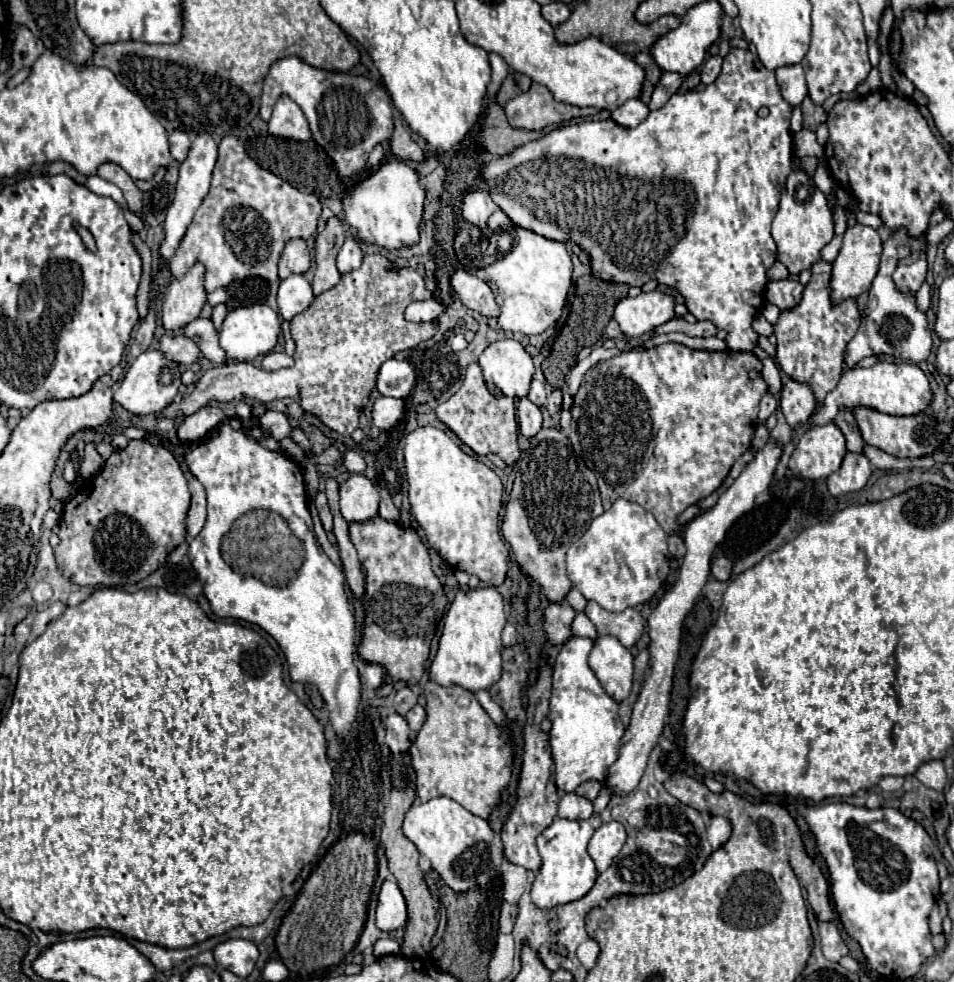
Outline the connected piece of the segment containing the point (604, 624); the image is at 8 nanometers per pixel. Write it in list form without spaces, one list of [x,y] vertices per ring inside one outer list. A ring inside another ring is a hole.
[[[588,602],[584,612],[596,626],[598,636],[614,636],[626,648],[632,648],[644,632],[644,620],[634,608],[626,608],[620,614],[612,614],[600,608],[596,602]]]

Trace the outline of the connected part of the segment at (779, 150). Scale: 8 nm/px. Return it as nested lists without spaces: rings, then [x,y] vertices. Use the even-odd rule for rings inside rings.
[[[732,48],[728,56],[724,58],[722,72],[720,76],[700,88],[700,90],[688,90],[684,94],[674,94],[660,110],[650,112],[650,116],[638,124],[636,128],[626,128],[616,124],[612,118],[594,122],[594,120],[584,120],[578,124],[568,124],[562,128],[556,128],[548,132],[544,138],[534,140],[526,144],[526,148],[518,148],[518,152],[510,152],[506,156],[500,156],[494,162],[488,162],[484,166],[484,188],[492,190],[494,188],[494,202],[508,214],[508,218],[526,230],[532,230],[548,240],[558,240],[558,242],[574,242],[578,244],[584,252],[588,252],[590,262],[592,262],[592,274],[600,280],[606,282],[624,282],[628,286],[642,286],[648,280],[658,280],[660,284],[666,284],[674,288],[678,294],[684,296],[688,312],[696,320],[710,320],[718,328],[728,332],[728,348],[730,350],[744,350],[752,352],[758,344],[758,334],[752,330],[752,318],[762,310],[764,306],[764,288],[766,288],[766,270],[776,262],[776,244],[770,236],[770,224],[772,218],[778,210],[780,202],[780,190],[782,182],[786,182],[788,174],[792,171],[793,153],[793,133],[790,130],[790,112],[792,106],[782,98],[780,88],[776,84],[776,76],[772,70],[766,70],[760,62],[758,56],[752,54],[750,50],[740,50]],[[766,106],[770,114],[766,118],[758,118],[758,108]],[[514,176],[528,176],[528,182],[518,182]],[[530,176],[544,176],[540,186],[534,192],[534,180]],[[700,176],[700,194],[696,194],[696,178]]]

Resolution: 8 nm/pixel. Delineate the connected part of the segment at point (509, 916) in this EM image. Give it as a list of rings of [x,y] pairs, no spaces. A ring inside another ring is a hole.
[[[502,904],[502,908],[500,908],[500,932],[504,932],[504,934],[512,932],[516,914],[518,914],[518,908],[514,904]]]

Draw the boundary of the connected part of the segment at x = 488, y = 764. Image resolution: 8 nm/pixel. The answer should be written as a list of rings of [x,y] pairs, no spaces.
[[[430,680],[424,686],[426,696],[426,722],[420,728],[414,746],[416,750],[408,750],[412,758],[412,766],[416,770],[416,794],[422,802],[428,802],[438,796],[448,796],[470,810],[474,816],[488,818],[490,812],[500,804],[502,790],[510,784],[512,776],[512,744],[510,738],[500,738],[500,728],[490,720],[486,710],[480,706],[476,696],[470,690],[460,686],[440,686]]]

